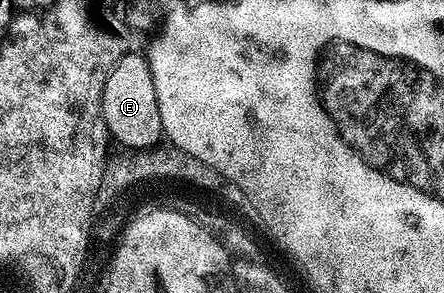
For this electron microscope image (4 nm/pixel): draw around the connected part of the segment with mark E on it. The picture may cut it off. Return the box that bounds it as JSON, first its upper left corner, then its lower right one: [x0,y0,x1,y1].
[102,54,164,148]

